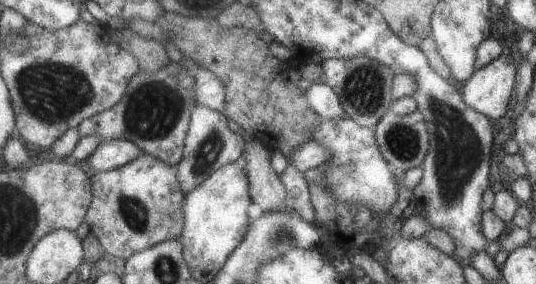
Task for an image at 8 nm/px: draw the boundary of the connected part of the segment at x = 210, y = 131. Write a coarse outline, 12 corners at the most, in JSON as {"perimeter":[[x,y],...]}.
{"perimeter":[[194,106],[177,166],[185,195],[239,162],[245,136],[225,112]]}

